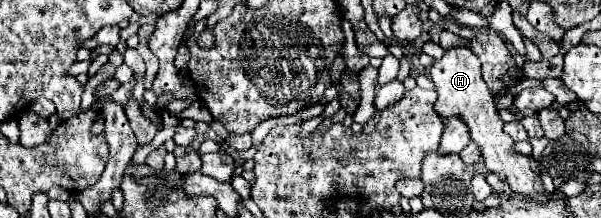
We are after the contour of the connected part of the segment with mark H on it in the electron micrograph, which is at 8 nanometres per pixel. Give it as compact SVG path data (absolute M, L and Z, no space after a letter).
M467 46L447 48L445 54L437 58L429 68L429 76L435 82L435 90L437 90L437 102L435 102L437 112L443 118L461 116L465 120L471 132L471 140L475 140L481 146L481 154L485 158L487 170L499 174L515 194L527 196L531 200L543 202L543 200L551 200L553 196L559 196L557 192L547 194L543 190L539 170L533 158L513 152L513 140L503 132L503 120L499 118L493 96L487 90L485 80L481 78L481 62Z

